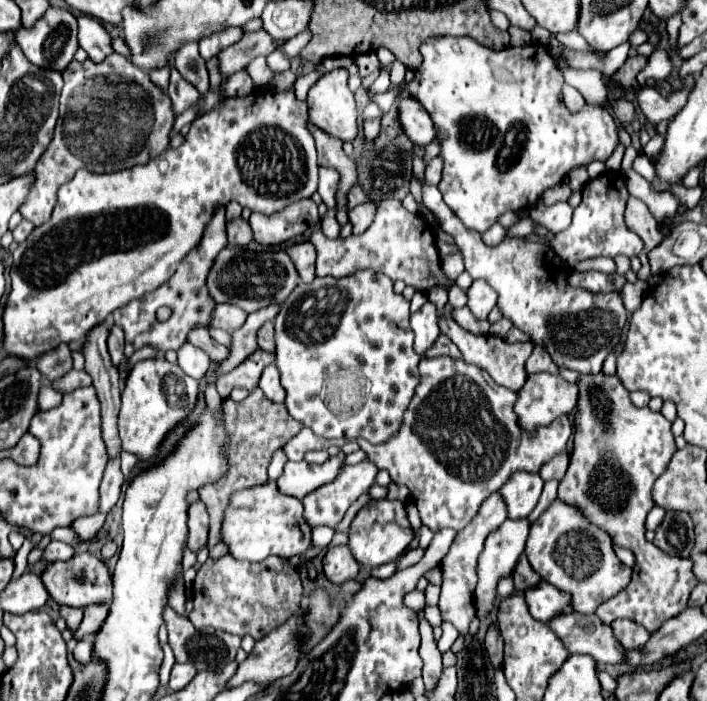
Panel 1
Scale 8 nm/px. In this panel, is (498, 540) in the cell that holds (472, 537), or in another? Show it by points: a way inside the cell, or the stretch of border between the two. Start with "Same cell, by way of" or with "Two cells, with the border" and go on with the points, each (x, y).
Two cells, with the border (476, 617), (475, 589), (478, 583), (478, 558), (484, 549), (486, 538), (496, 528), (499, 528), (502, 522), (507, 520), (507, 517)

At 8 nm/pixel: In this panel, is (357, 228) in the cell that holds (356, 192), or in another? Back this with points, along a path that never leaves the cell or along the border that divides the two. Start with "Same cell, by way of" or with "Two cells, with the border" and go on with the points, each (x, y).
Two cells, with the border (349, 209), (358, 207), (360, 204), (369, 201)

